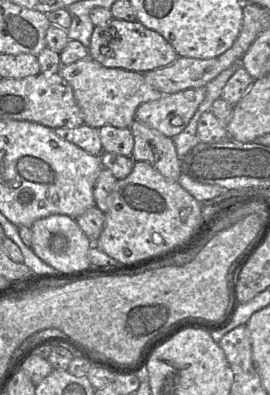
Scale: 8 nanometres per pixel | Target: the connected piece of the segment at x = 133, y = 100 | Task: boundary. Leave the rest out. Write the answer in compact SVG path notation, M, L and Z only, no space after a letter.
M91 58L62 66L58 73L72 86L75 100L83 113L84 124L96 129L104 126L130 128L140 105L163 96L147 83L144 73L107 68Z

